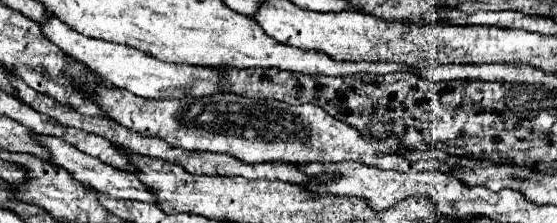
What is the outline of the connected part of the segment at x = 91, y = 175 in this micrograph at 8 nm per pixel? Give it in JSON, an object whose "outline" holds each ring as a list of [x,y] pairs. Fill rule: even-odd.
{"outline":[[[34,135],[40,143],[44,143],[50,153],[52,153],[52,163],[70,171],[70,175],[84,183],[84,185],[90,185],[94,189],[98,189],[100,193],[106,193],[114,199],[134,199],[134,201],[142,201],[142,203],[158,203],[158,197],[156,197],[156,191],[154,189],[146,189],[146,185],[142,181],[138,181],[136,173],[130,173],[130,171],[122,171],[122,169],[116,169],[112,165],[106,165],[102,163],[100,159],[92,157],[92,155],[84,155],[82,151],[78,151],[76,147],[72,147],[70,143],[58,139],[58,137],[42,137],[42,135]]]}

